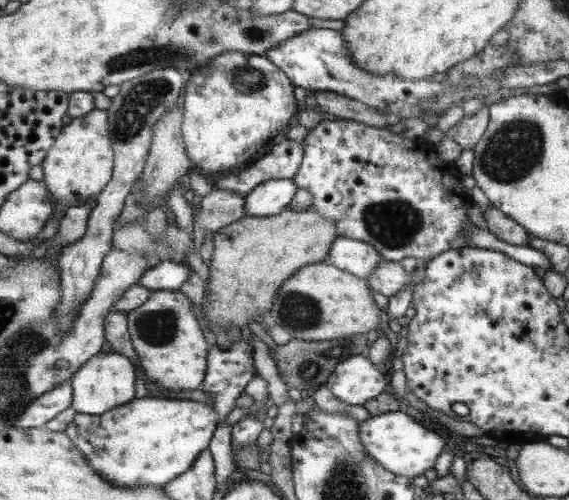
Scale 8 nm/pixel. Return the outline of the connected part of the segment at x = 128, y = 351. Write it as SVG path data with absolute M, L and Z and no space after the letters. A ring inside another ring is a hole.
M121 311L108 314L105 323L106 337L113 351L123 354L134 365L140 365L139 357L131 345L130 334L127 330L127 316Z

